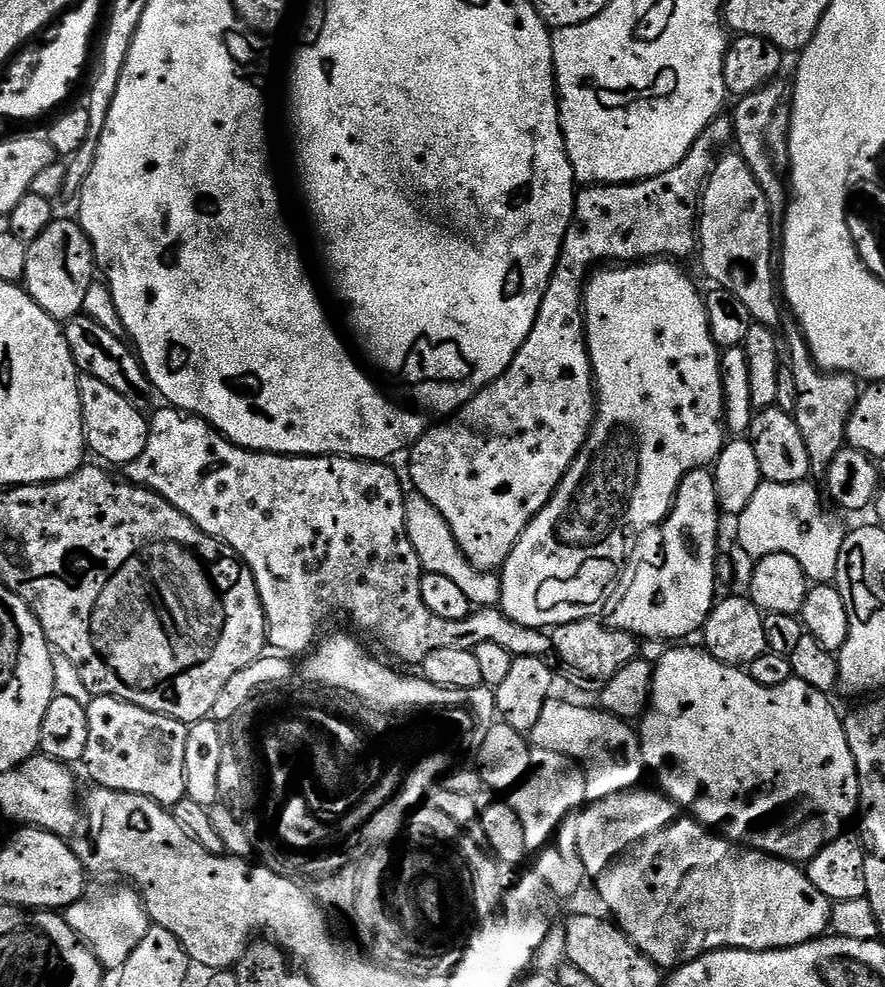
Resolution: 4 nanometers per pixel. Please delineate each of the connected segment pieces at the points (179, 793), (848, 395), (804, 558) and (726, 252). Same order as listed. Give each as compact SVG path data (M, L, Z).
M93 696L86 707L86 754L82 761L82 768L88 771L88 776L93 780L96 788L105 788L115 792L126 794L138 794L150 798L155 804L171 806L185 799L186 796L186 738L188 737L189 725L178 722L169 716L163 716L157 712L146 710L137 704L131 704L125 700L119 700L113 696Z
M785 319L782 332L785 332L782 340L786 345L786 360L793 370L794 383L797 386L797 406L794 413L796 425L798 430L802 430L806 454L810 454L811 475L820 478L828 471L828 464L834 462L834 458L846 446L848 419L856 401L860 399L862 388L855 376L847 372L826 372L815 364L795 319Z
M762 482L735 524L738 544L752 557L790 554L790 558L796 559L798 566L802 566L809 581L816 584L835 581L838 554L842 550L846 528L824 513L824 508L820 505L820 496L816 493L812 482L803 484Z
M739 154L732 156L721 155L714 165L714 171L708 177L708 183L704 185L702 199L698 209L698 257L700 256L700 264L704 267L704 272L713 281L713 285L730 290L730 294L734 294L734 298L738 298L746 306L746 310L750 310L753 321L757 324L764 324L767 328L773 330L779 329L782 324L782 315L780 316L780 308L776 305L776 296L778 300L778 280L772 277L772 219L773 213L768 207L768 199L766 194L760 189L760 181L756 178L756 173L750 170L750 166L746 166L746 162Z

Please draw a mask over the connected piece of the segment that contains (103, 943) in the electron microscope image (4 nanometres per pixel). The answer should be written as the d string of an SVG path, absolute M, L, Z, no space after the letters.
M120 884L113 888L100 888L97 892L85 891L82 899L71 904L63 913L64 921L68 923L72 933L87 944L100 967L105 970L119 970L126 958L134 954L134 946L138 946L142 938L146 938L150 927L148 911L144 909L139 891L135 887Z

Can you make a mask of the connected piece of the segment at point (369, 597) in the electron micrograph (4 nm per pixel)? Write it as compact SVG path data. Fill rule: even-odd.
M171 406L163 407L158 409L156 413L151 413L148 425L148 441L142 450L142 454L138 454L138 458L134 458L134 462L127 465L127 483L137 484L139 488L148 488L152 492L158 493L163 500L175 506L183 516L194 521L207 536L213 536L216 540L220 540L226 546L235 550L237 556L244 561L244 565L254 574L254 582L258 586L262 610L268 623L268 644L271 647L276 647L277 649L273 649L277 653L287 654L289 657L296 656L299 652L301 654L307 653L317 643L318 635L316 636L316 631L331 616L340 616L345 612L348 615L349 622L354 627L369 632L390 655L397 656L398 659L405 660L408 664L416 664L416 666L423 665L427 656L434 654L434 650L472 650L482 642L494 642L497 646L502 646L502 650L506 650L513 658L517 656L544 658L549 655L547 652L552 648L553 654L570 671L577 672L582 679L589 680L590 683L596 684L595 686L603 686L610 682L610 678L614 678L614 674L618 670L622 670L622 666L626 666L630 661L637 659L637 637L630 635L628 632L616 632L613 628L609 628L607 623L596 618L579 620L573 624L560 624L557 628L548 631L543 628L522 626L509 618L505 612L500 611L499 607L481 608L473 611L472 615L457 620L438 618L434 614L430 614L430 610L426 610L426 602L422 602L420 559L408 537L406 506L404 505L406 488L400 485L399 474L394 469L387 468L389 466L387 463L354 460L346 456L286 456L275 452L249 452L246 448L239 448L228 437L220 435L208 421L200 419L199 416L194 416L190 412L181 412L180 409Z

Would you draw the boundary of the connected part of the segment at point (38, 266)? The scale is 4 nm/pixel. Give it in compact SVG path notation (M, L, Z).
M53 219L51 224L46 225L38 234L38 238L34 238L26 248L24 253L24 279L22 287L34 302L38 302L38 306L42 306L42 310L46 310L46 314L50 314L57 322L67 322L84 310L84 299L86 298L86 290L88 285L93 283L92 268L94 272L94 257L92 255L92 243L88 241L88 235L80 228L79 223L75 219L60 220Z

